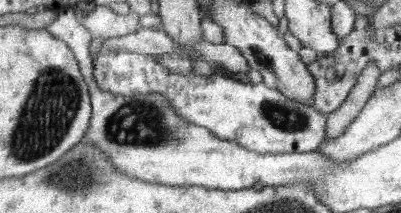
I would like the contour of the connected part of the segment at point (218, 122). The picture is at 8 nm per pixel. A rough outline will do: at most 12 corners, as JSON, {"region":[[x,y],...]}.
{"region":[[101,49],[104,91],[162,92],[198,126],[263,154],[306,153],[328,115],[264,81],[179,74]]}

